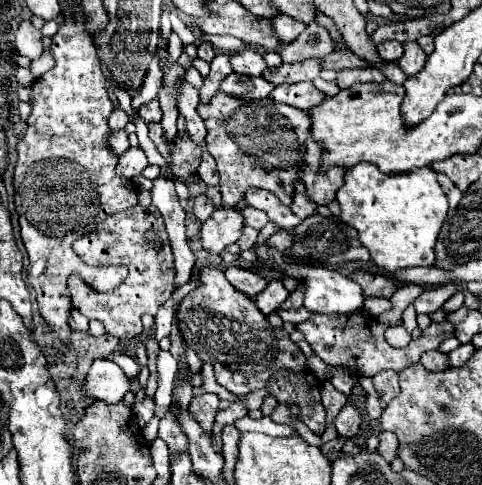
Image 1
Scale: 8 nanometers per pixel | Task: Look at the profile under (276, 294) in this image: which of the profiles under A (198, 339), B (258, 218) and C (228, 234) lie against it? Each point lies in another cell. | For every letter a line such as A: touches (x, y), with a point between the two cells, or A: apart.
A: touches (259, 308)
B: apart
C: apart

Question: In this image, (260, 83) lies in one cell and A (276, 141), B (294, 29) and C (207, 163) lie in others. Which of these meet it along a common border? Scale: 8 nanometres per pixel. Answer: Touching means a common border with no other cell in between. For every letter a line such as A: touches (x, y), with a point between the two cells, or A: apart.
A: touches (241, 97)
B: apart
C: apart

